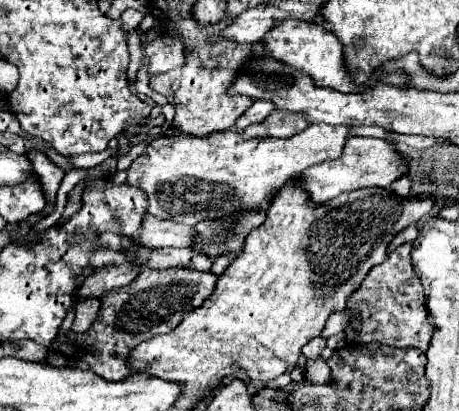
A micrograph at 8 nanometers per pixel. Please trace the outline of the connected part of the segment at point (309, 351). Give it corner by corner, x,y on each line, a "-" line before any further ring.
319,335
319,337
315,337
311,343
307,343
307,347
303,347
303,351
301,351
301,353
303,353
307,359
319,357
319,355
321,355
321,351
325,349
325,341
327,341
327,339

